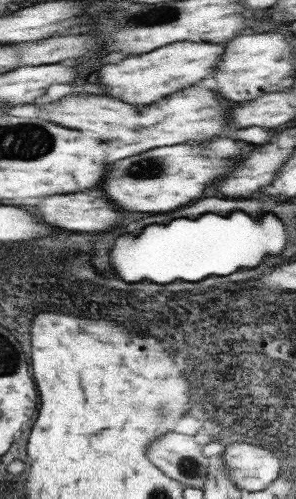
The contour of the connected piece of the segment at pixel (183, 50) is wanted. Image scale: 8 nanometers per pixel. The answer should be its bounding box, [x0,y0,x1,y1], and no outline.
[99,43,223,105]

